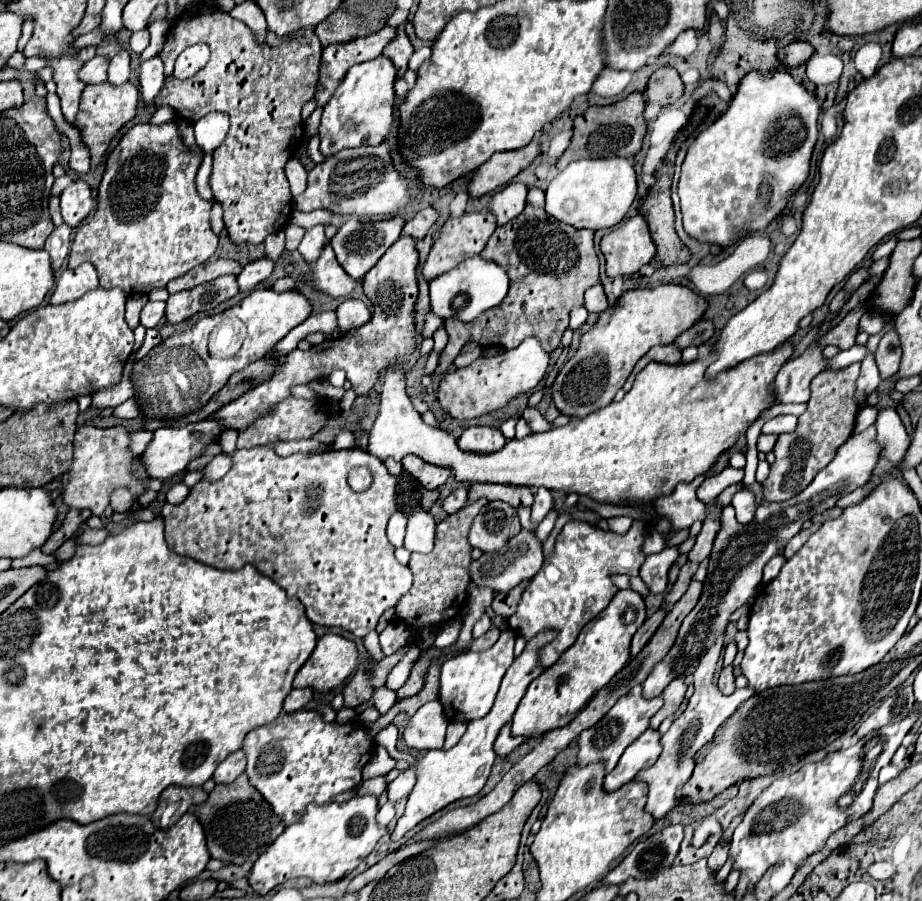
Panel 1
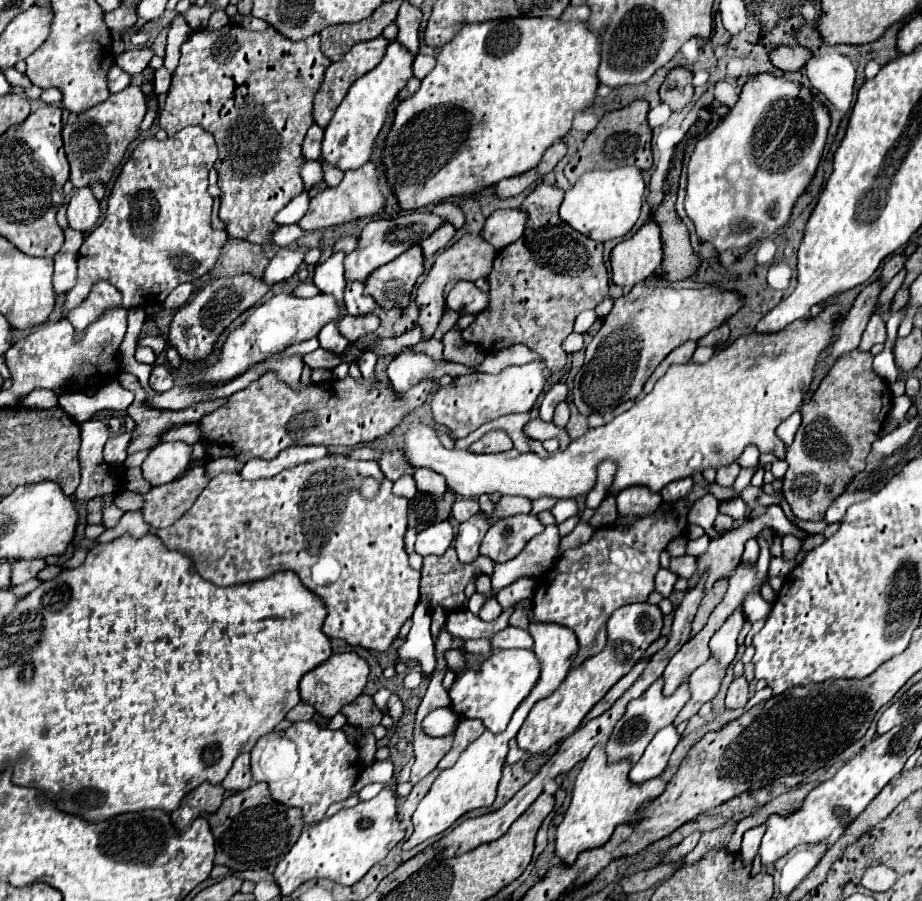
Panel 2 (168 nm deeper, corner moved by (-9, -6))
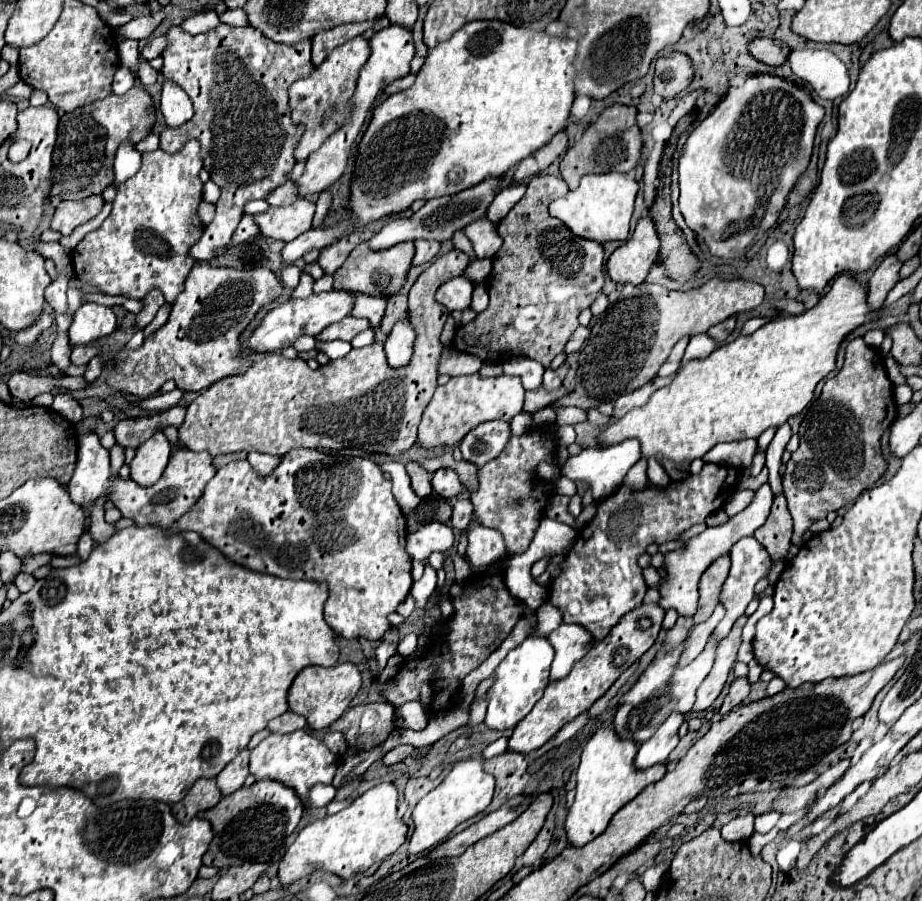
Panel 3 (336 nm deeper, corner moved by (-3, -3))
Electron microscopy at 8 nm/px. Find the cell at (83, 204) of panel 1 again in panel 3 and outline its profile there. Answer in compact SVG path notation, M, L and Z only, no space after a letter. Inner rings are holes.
M91 195L81 201L61 201L55 209L51 229L61 231L61 235L69 235L75 227L95 217L101 211L101 207L103 207L101 195Z

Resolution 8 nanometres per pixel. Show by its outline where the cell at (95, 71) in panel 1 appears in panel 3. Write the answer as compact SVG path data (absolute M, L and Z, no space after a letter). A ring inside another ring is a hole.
M119 67L115 71L115 75L113 75L113 93L115 95L123 95L133 87L133 83L135 83L133 73L127 67Z

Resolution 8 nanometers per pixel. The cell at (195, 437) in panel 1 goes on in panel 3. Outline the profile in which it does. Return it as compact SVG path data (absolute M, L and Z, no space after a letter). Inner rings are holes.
M163 433L147 439L137 447L137 455L131 461L131 479L141 487L151 487L161 479L171 457L171 445Z

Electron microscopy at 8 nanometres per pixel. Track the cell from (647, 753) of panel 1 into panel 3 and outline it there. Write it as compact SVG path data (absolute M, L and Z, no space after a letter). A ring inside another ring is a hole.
M671 713L669 719L657 729L657 733L639 747L639 751L635 755L635 767L637 769L647 769L651 765L667 761L669 753L679 743L677 729L683 723L683 719L685 719L683 713Z

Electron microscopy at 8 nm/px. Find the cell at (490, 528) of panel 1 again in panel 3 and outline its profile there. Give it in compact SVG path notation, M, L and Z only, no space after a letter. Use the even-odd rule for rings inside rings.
M471 525L467 529L467 539L469 539L469 547L465 557L473 567L497 565L507 557L503 535L491 527Z

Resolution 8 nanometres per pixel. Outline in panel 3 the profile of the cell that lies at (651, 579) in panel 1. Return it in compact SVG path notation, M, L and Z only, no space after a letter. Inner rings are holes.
M645 567L643 577L645 577L645 583L649 587L653 587L653 589L659 589L661 583L663 583L663 579L661 579L661 575L659 575L659 571L655 567Z

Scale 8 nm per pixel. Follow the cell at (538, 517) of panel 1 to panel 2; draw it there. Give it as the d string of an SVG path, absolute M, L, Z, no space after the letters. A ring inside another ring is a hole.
M571 498L571 500L559 500L551 512L553 512L557 524L561 524L561 522L565 522L567 518L571 518L571 516L577 514L577 502L575 502L573 498Z

